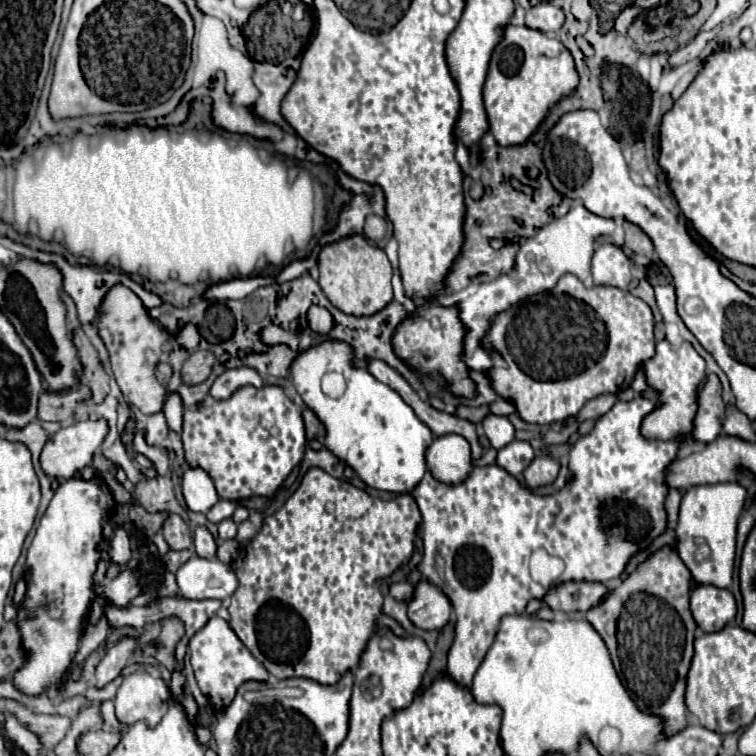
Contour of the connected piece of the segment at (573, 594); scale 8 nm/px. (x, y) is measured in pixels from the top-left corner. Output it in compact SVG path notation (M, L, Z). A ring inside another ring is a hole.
M568 582L552 586L542 598L542 602L546 602L556 612L574 614L574 612L586 612L588 608L596 606L606 594L608 588L604 584Z

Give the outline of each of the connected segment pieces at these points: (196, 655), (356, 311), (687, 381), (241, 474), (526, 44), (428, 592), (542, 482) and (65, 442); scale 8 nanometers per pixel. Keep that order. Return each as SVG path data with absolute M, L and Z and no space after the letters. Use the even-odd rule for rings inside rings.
M212 616L204 628L200 628L192 638L190 638L190 656L192 656L192 668L196 682L200 690L208 696L210 706L214 710L224 710L234 694L236 688L246 682L246 680L268 680L266 668L248 652L248 648L238 640L238 636L232 632L230 624L222 620L220 616Z
M364 236L344 238L340 242L326 246L320 252L318 268L320 268L320 278L318 278L320 288L324 290L328 300L344 314L372 316L372 314L380 312L382 308L386 308L392 300L390 260L386 258L382 248L370 246L364 240Z
M660 340L656 344L656 354L644 364L644 374L648 388L658 392L660 408L644 416L640 434L648 436L648 440L676 440L688 436L688 432L692 432L692 420L696 416L696 392L706 376L704 358L694 350L690 342L684 342L678 350L672 350L668 340Z
M244 386L238 388L228 400L220 400L214 406L200 406L184 412L182 424L184 458L190 468L202 468L212 478L220 498L238 502L250 496L272 496L294 466L302 460L306 448L306 434L300 408L284 394L280 386Z
M508 24L504 40L496 46L484 84L484 108L490 132L500 146L524 144L548 116L548 108L570 96L578 86L578 72L570 50L558 40L528 26Z
M426 578L414 586L412 600L408 602L408 618L422 630L442 630L450 620L452 604L440 588Z
M540 454L534 458L534 462L524 470L524 480L530 488L538 488L538 486L546 486L552 484L558 476L560 464L556 460L552 460L546 454Z
M84 420L84 422L76 422L72 426L60 428L42 448L40 466L42 466L44 474L54 480L66 480L66 478L74 476L76 472L80 472L82 468L86 468L92 462L92 456L94 456L96 448L102 444L106 432L108 432L108 426L104 420L98 420L98 422Z

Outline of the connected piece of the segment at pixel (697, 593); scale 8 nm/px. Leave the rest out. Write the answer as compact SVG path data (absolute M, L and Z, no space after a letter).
M696 586L690 594L690 612L702 632L718 632L736 616L736 600L728 588Z

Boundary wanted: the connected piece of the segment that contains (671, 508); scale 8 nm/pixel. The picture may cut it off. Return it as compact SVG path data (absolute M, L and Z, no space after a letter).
M670 490L664 502L664 510L668 512L668 528L674 530L676 522L678 522L678 504L680 504L680 490Z

